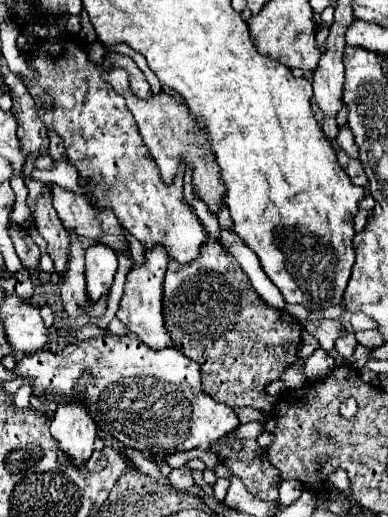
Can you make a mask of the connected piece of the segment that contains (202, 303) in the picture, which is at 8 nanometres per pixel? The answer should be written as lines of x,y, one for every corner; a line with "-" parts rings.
209,237
207,245
201,247
201,255
195,261
187,265
169,261
163,291
165,327
181,353
199,363
203,391
211,397
219,397
219,401
231,409
247,405
269,413
273,409
273,397
265,393
265,385
277,381
281,373
297,361
297,349
301,345
301,325
297,319
285,311
265,305
235,257
229,255
213,237

